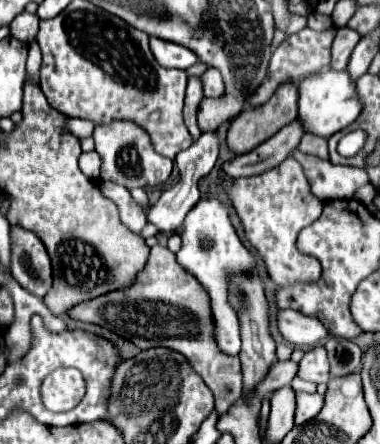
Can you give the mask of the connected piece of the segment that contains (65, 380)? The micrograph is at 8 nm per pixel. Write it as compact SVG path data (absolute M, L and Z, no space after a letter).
M62 367L52 371L44 383L44 403L46 409L62 413L74 409L86 393L86 383L82 373L72 367Z

